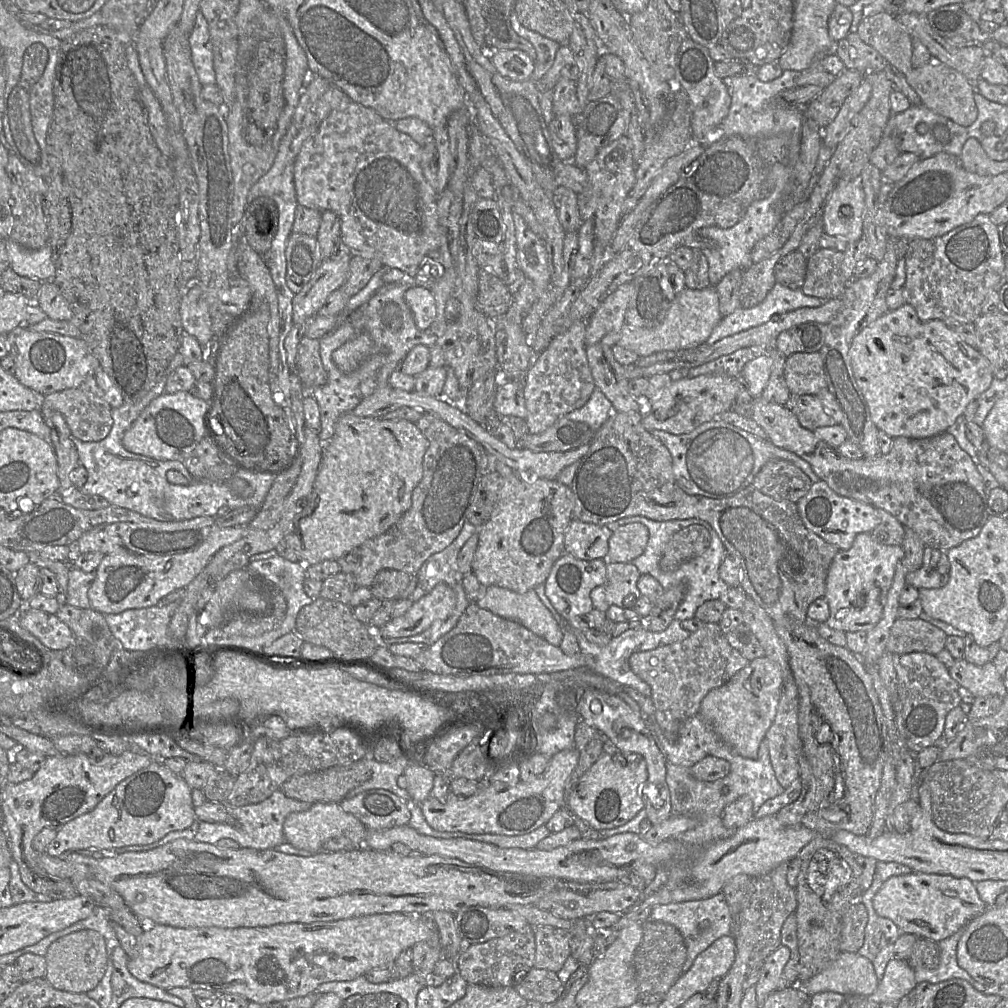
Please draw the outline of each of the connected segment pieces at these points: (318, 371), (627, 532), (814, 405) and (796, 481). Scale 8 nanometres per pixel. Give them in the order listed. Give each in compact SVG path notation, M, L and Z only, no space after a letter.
M303 336L297 347L296 373L304 389L323 386L328 374L319 354L319 340Z
M641 523L620 526L612 532L608 541L608 562L631 563L645 550L649 531Z
M816 395L791 396L789 408L796 415L800 425L811 431L835 424Z
M771 459L760 469L752 482L754 487L775 500L797 503L807 494L812 482L810 478L792 462Z

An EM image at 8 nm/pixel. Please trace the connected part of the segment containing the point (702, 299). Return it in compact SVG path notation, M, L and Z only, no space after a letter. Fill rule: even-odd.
M714 286L704 289L684 288L675 298L662 322L652 328L638 328L624 323L617 345L642 356L661 351L695 348L706 342L714 327L722 320L719 297Z

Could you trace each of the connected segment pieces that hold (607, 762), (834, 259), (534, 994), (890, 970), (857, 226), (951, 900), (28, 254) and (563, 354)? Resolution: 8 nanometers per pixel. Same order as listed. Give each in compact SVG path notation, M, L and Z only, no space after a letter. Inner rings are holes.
M604 738L601 755L567 795L566 807L596 830L616 828L644 808L642 785L646 780L645 758L635 752L622 751Z
M819 248L807 258L807 270L802 292L824 301L840 298L847 287L842 281L841 265L844 252Z
M532 967L515 974L514 988L528 1001L537 1001L549 1006L564 994L564 984L557 973Z
M891 959L875 992L868 998L880 1005L885 1003L897 1004L916 985L915 970L907 961Z
M860 180L839 182L829 195L822 216L824 232L847 241L863 235L865 193Z
M914 871L884 881L872 904L878 916L890 919L903 934L927 938L936 943L966 927L987 909L971 880Z
M6 239L6 250L10 267L18 275L39 281L53 280L55 267L52 261L51 248L48 244L40 249L32 250L11 239Z
M576 321L567 330L557 334L550 344L533 360L530 365L524 387L526 405L526 423L528 433L539 434L553 425L561 416L583 407L596 389L588 364L585 338L586 321Z

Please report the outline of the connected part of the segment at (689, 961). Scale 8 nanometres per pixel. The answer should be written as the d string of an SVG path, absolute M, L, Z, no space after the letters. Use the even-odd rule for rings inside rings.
M721 892L701 900L656 905L653 907L649 919L671 924L682 935L687 948L687 957L682 967L683 973L690 969L696 957L715 940L733 933L733 918Z

